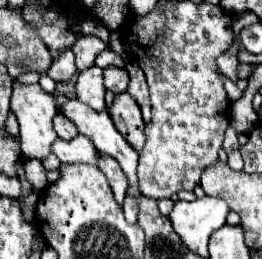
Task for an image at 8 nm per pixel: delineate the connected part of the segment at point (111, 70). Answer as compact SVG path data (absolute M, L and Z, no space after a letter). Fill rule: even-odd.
M108 66L104 68L104 84L108 90L120 94L126 92L128 88L128 72L126 68L118 68L118 66Z

